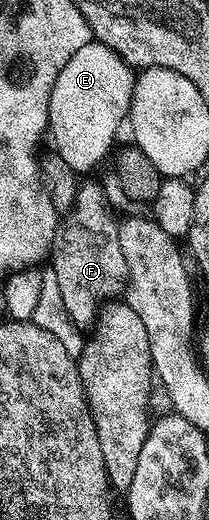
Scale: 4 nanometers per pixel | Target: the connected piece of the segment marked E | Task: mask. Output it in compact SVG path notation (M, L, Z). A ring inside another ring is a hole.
M92 39L61 67L49 99L47 133L55 136L54 152L69 163L75 172L86 175L107 157L115 145L119 124L127 117L133 70L109 47Z

